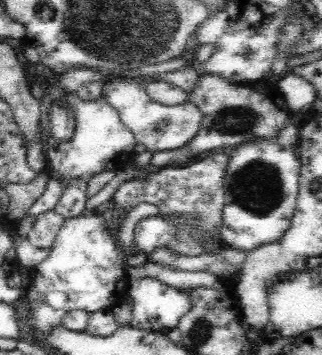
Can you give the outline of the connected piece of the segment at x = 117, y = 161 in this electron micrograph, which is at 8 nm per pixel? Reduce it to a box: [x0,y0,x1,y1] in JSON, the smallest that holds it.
[47,94,137,180]

